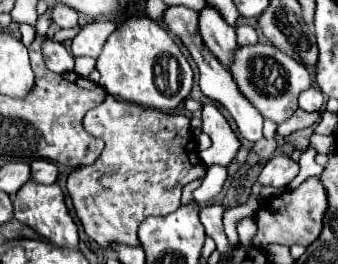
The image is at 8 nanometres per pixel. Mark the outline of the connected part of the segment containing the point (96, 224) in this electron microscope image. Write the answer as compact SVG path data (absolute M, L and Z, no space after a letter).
M107 94L107 98L99 106L91 108L85 114L83 128L91 136L99 136L105 142L105 150L97 158L97 162L93 162L91 166L81 166L69 174L67 190L73 200L75 214L81 220L87 236L103 248L109 248L111 242L139 244L137 228L141 224L141 218L171 214L173 210L177 210L183 186L205 176L205 166L201 166L201 160L197 156L199 150L191 134L189 118L183 114L165 114L161 110L117 100Z

